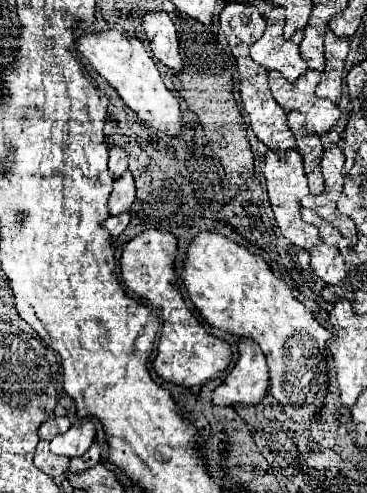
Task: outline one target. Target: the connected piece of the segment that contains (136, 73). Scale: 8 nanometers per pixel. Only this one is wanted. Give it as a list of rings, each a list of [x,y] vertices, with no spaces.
[[[116,23],[100,33],[82,33],[78,39],[78,51],[90,61],[90,65],[118,91],[124,103],[138,113],[142,121],[150,121],[152,125],[160,121],[160,131],[166,135],[178,135],[180,131],[180,105],[176,97],[166,89],[158,67],[148,55],[144,43],[138,37],[128,37],[122,27]]]

